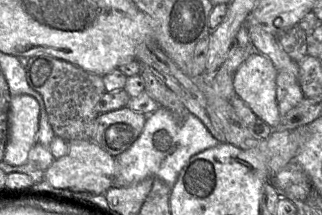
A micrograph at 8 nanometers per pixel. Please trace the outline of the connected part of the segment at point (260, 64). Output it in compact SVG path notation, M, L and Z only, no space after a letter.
M255 52L233 74L235 95L272 129L276 129L281 117L276 100L277 73L267 56Z

